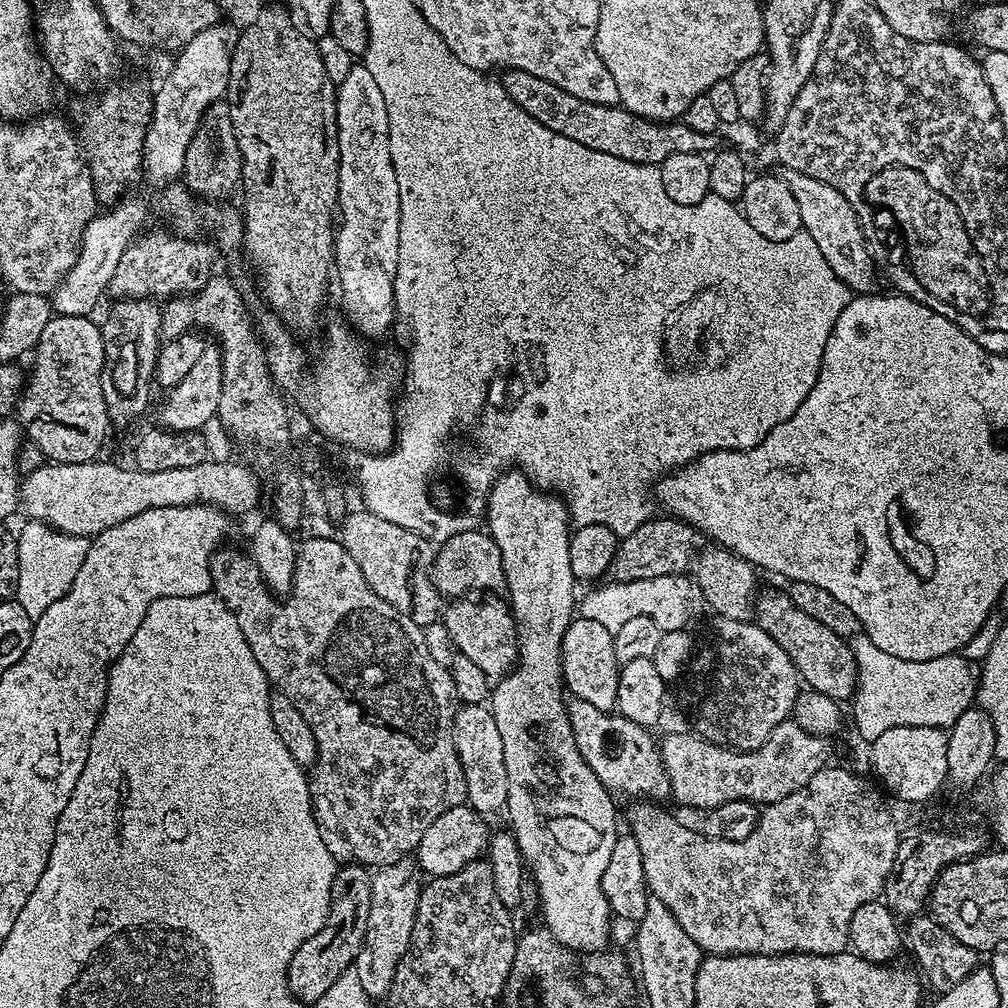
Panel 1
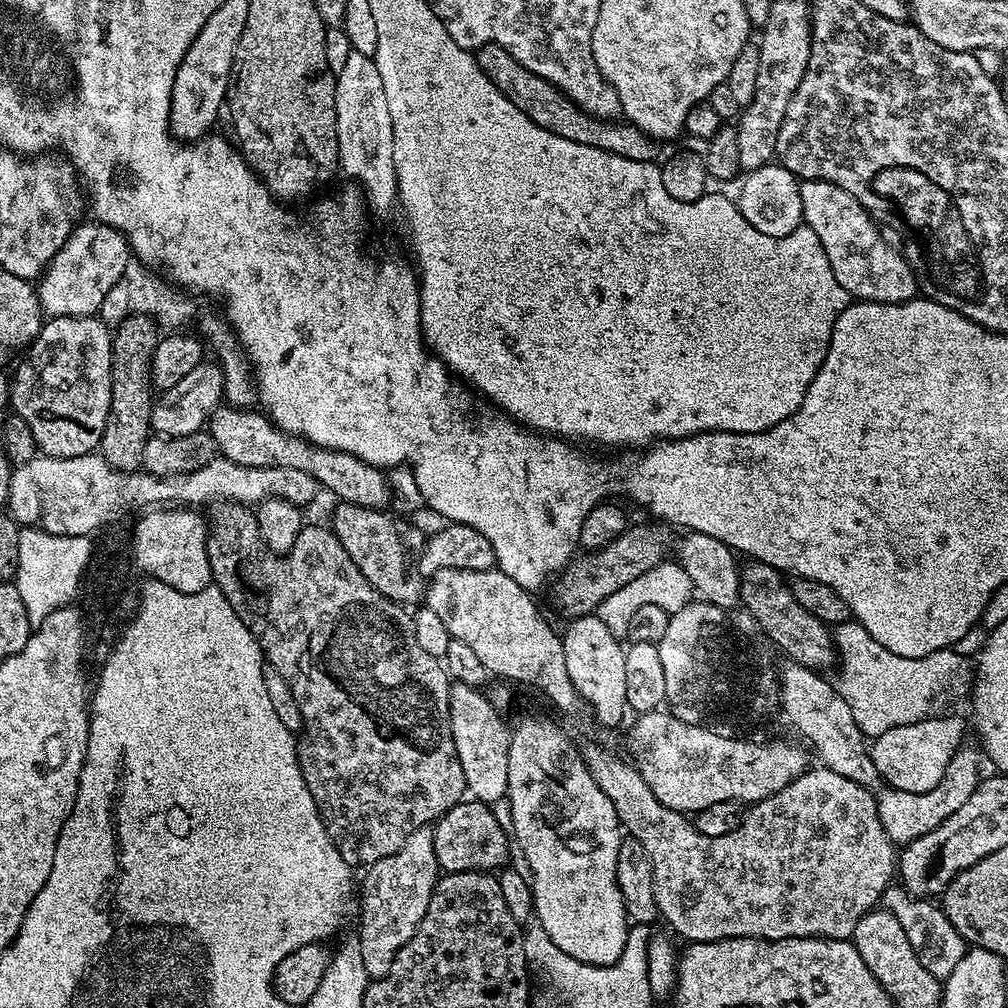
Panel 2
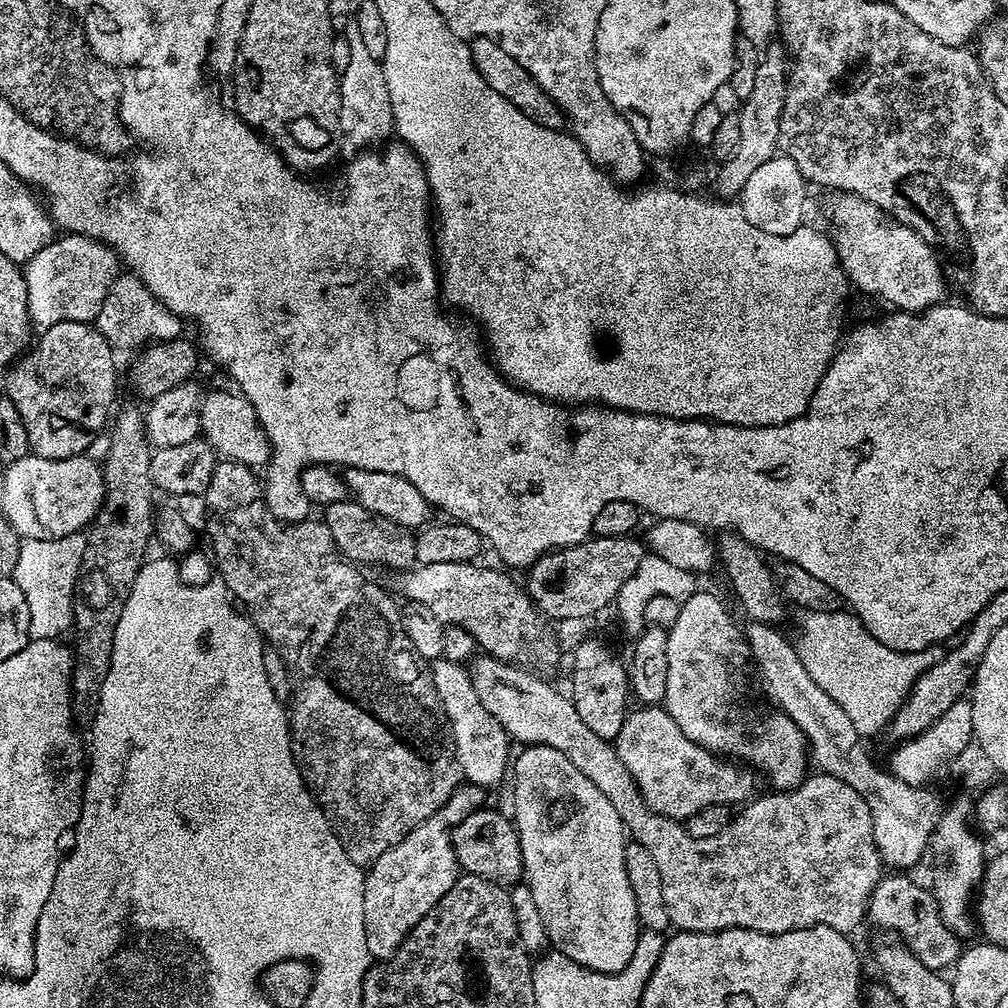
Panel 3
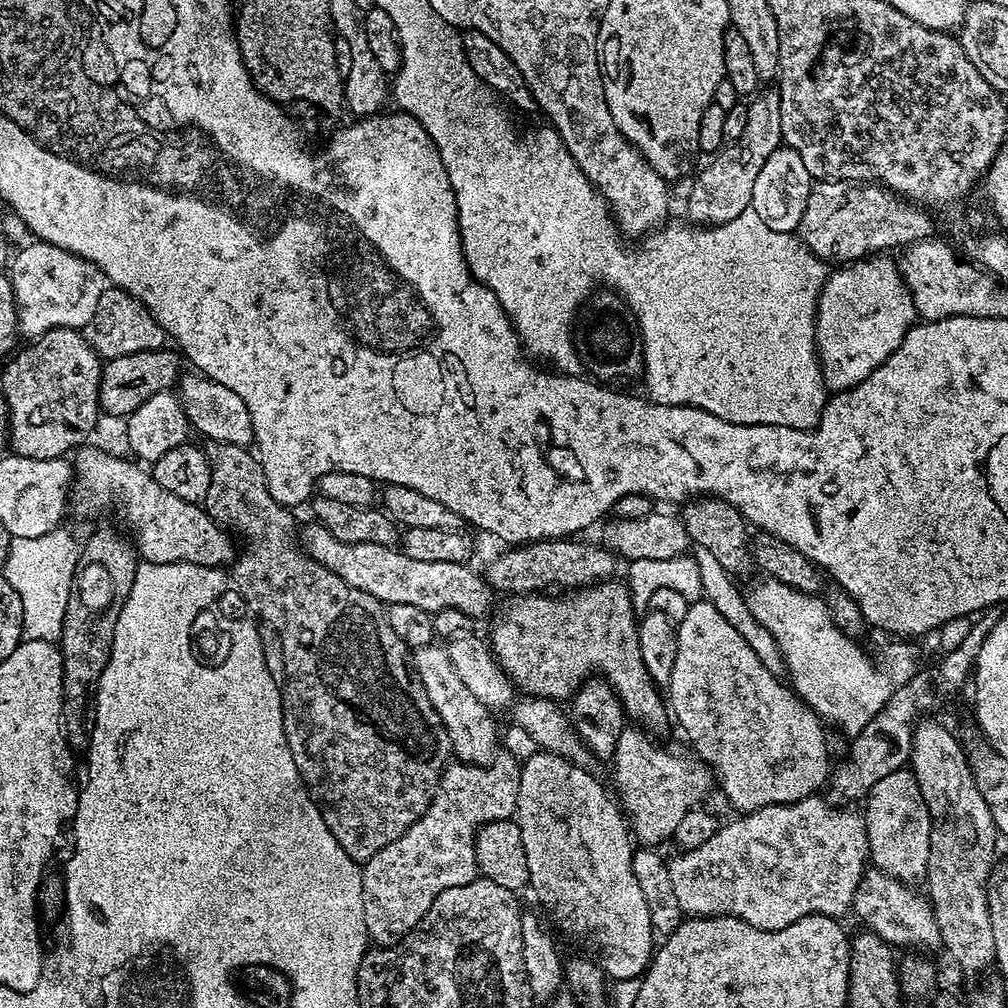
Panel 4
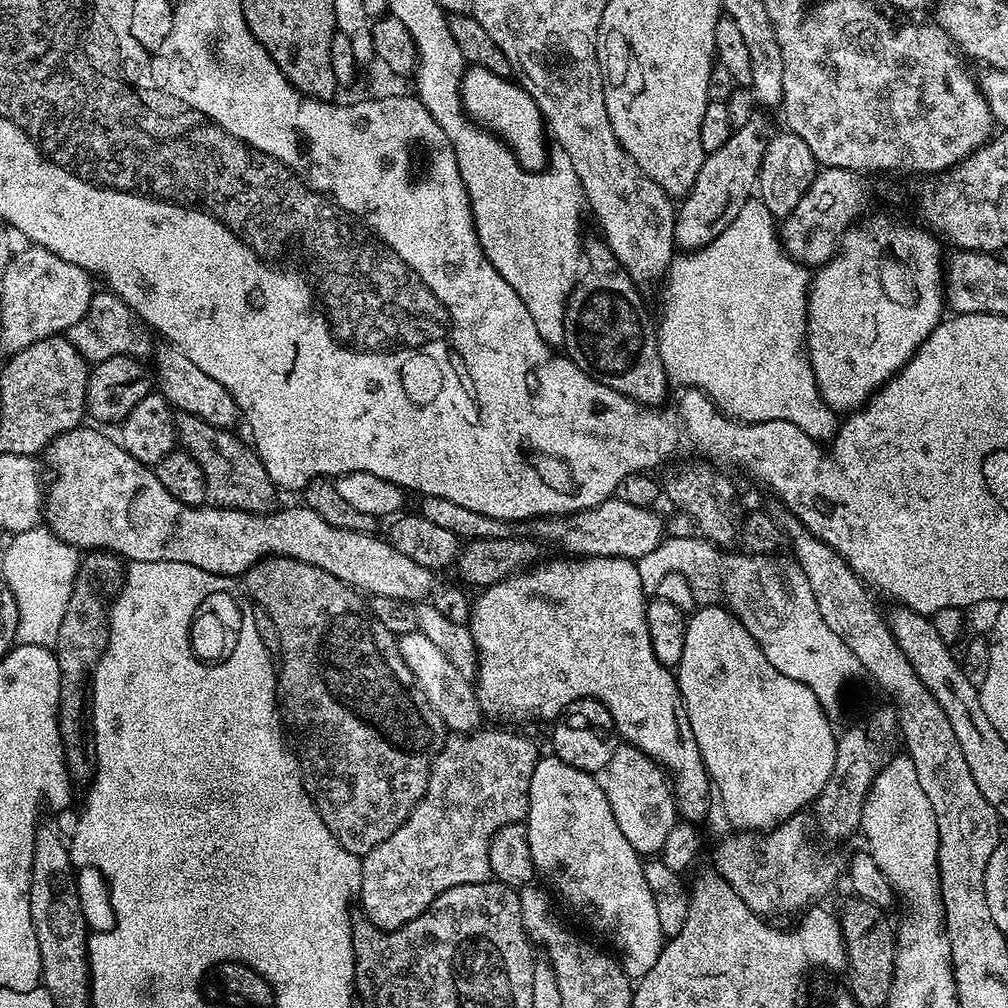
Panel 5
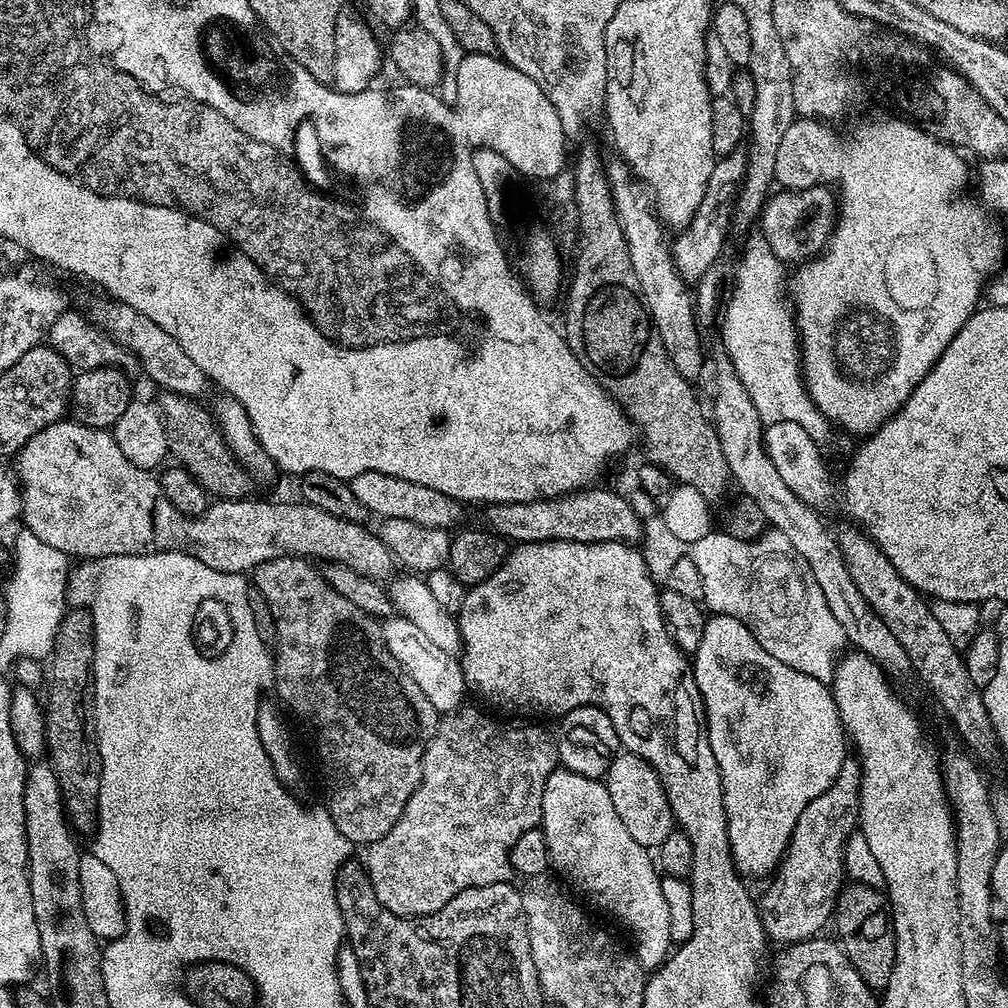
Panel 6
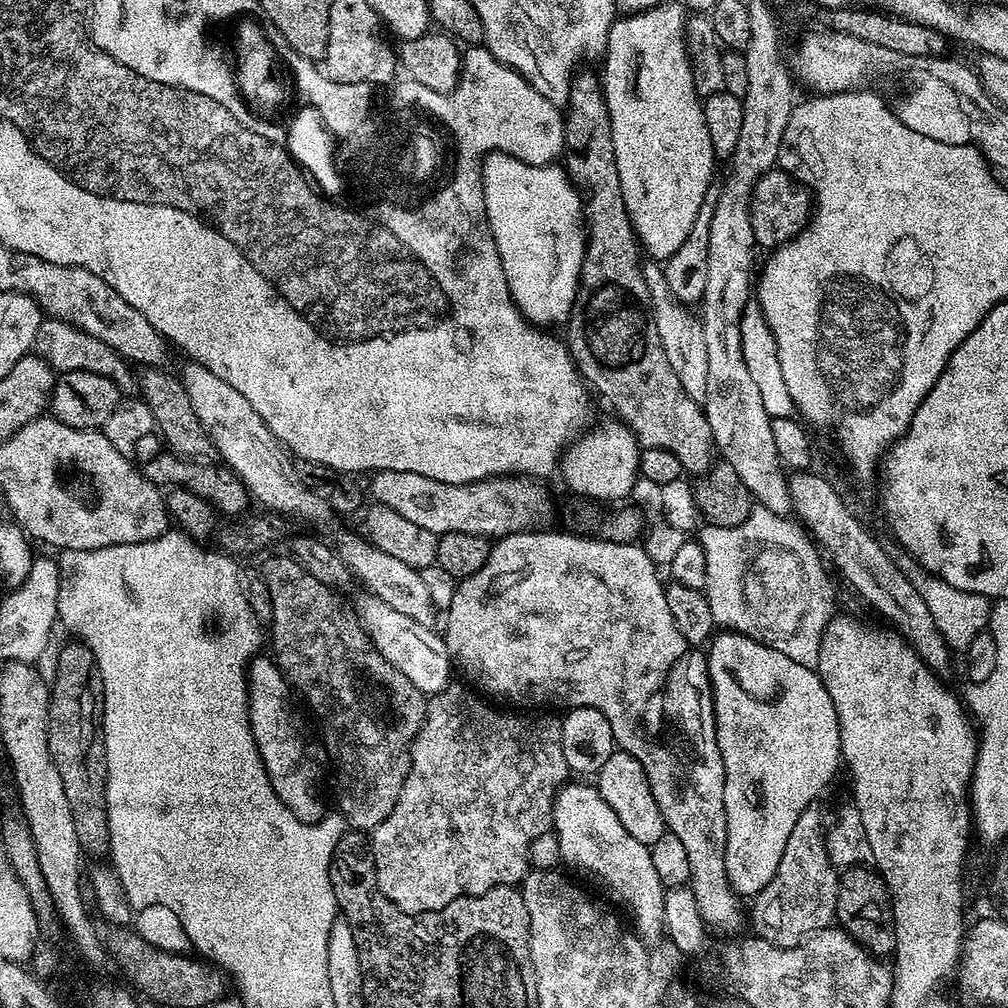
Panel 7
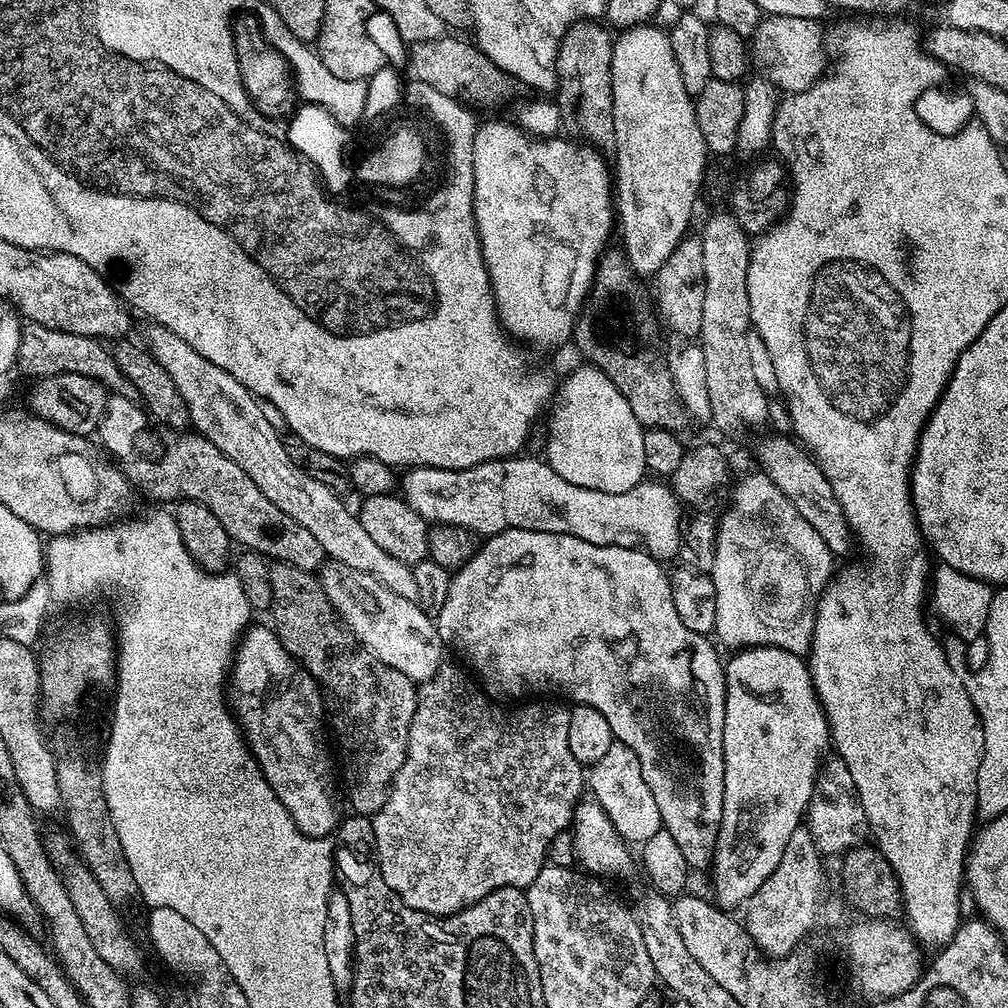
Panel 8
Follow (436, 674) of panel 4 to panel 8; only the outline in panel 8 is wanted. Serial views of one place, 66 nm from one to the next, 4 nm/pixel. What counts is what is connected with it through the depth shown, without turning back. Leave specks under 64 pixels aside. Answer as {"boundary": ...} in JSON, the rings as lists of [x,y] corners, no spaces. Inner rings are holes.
{"boundary":[[[333,559],[320,565],[318,579],[326,598],[330,598],[337,616],[344,621],[344,627],[352,631],[352,635],[356,637],[360,646],[374,658],[378,658],[386,666],[394,666],[394,670],[406,674],[406,678],[410,678],[413,682],[426,681],[440,669],[445,659],[446,649],[440,640],[435,619],[426,615],[418,603],[398,598],[390,589],[382,586],[378,578],[370,574],[362,574],[362,570],[354,570],[354,566],[346,566]]]}

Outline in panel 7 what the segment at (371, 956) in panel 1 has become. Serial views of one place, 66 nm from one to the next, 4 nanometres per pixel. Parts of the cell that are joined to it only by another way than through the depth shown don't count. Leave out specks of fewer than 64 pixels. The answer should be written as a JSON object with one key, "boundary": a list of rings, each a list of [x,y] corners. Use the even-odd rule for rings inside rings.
{"boundary":[[[449,682],[441,692],[436,693],[435,696],[428,700],[428,709],[424,715],[422,726],[418,730],[418,734],[412,740],[412,761],[410,762],[410,770],[406,774],[406,782],[402,786],[402,794],[398,794],[398,802],[394,802],[394,810],[390,810],[390,818],[383,820],[377,828],[371,829],[370,832],[370,851],[372,854],[372,861],[374,862],[374,870],[378,878],[378,886],[382,890],[382,894],[386,894],[386,898],[390,898],[390,902],[394,902],[394,906],[398,906],[404,912],[419,914],[422,912],[437,912],[442,910],[442,906],[446,906],[450,902],[454,902],[463,896],[477,896],[478,894],[486,894],[486,890],[497,888],[503,884],[510,884],[513,886],[519,885],[524,877],[530,871],[529,863],[529,848],[539,835],[546,835],[552,828],[552,807],[556,801],[556,793],[564,787],[566,781],[570,776],[570,769],[566,766],[566,754],[562,754],[562,730],[560,729],[560,720],[552,716],[528,716],[532,714],[520,714],[524,716],[515,716],[515,711],[504,710],[508,712],[500,713],[498,709],[491,708],[493,706],[487,699],[481,698],[471,687],[465,686],[463,683]]]}

